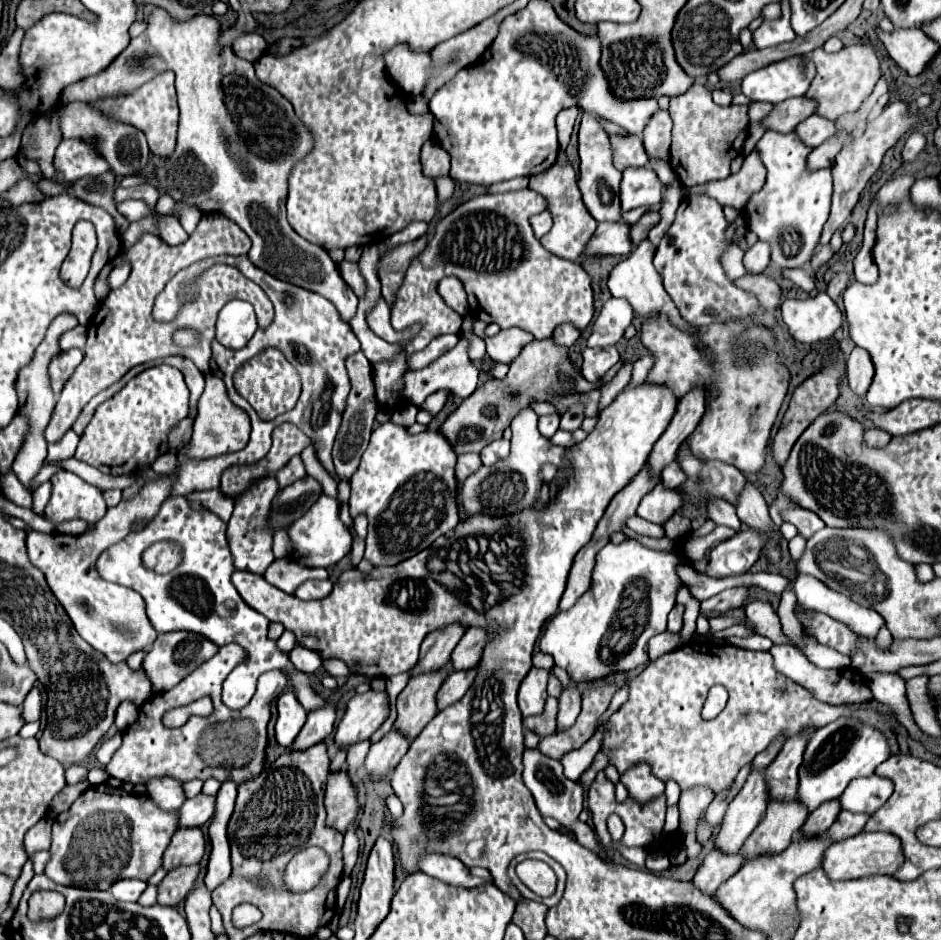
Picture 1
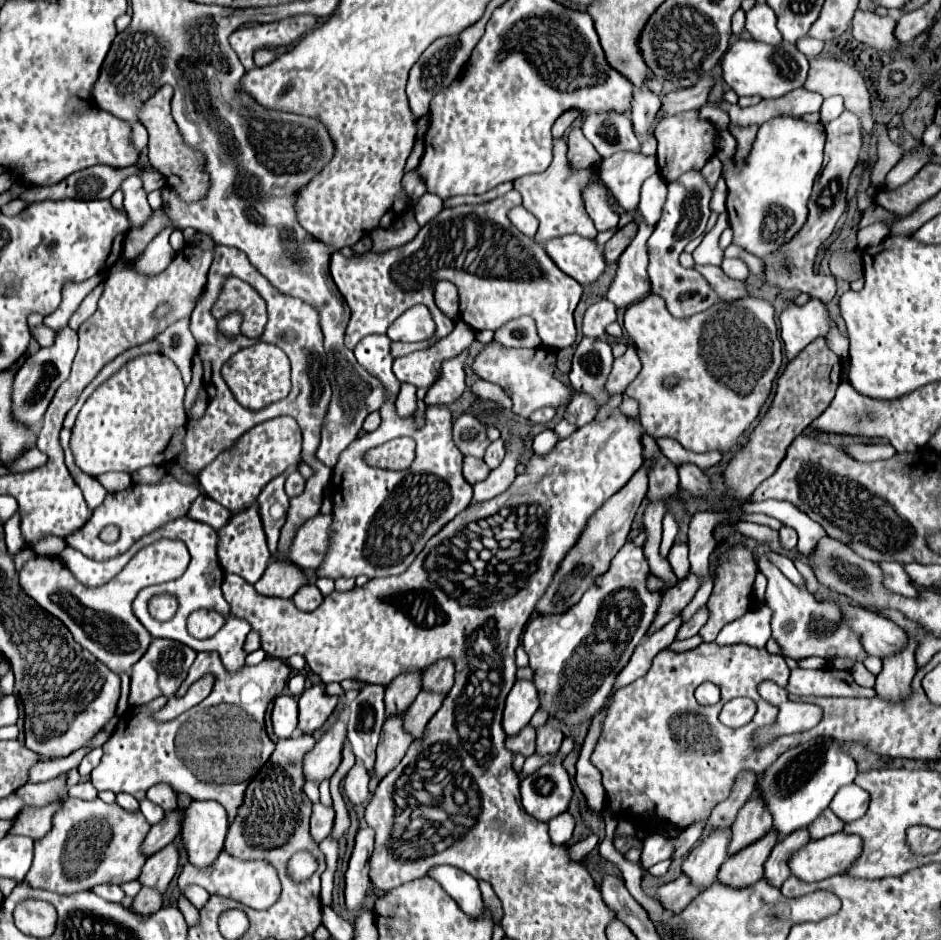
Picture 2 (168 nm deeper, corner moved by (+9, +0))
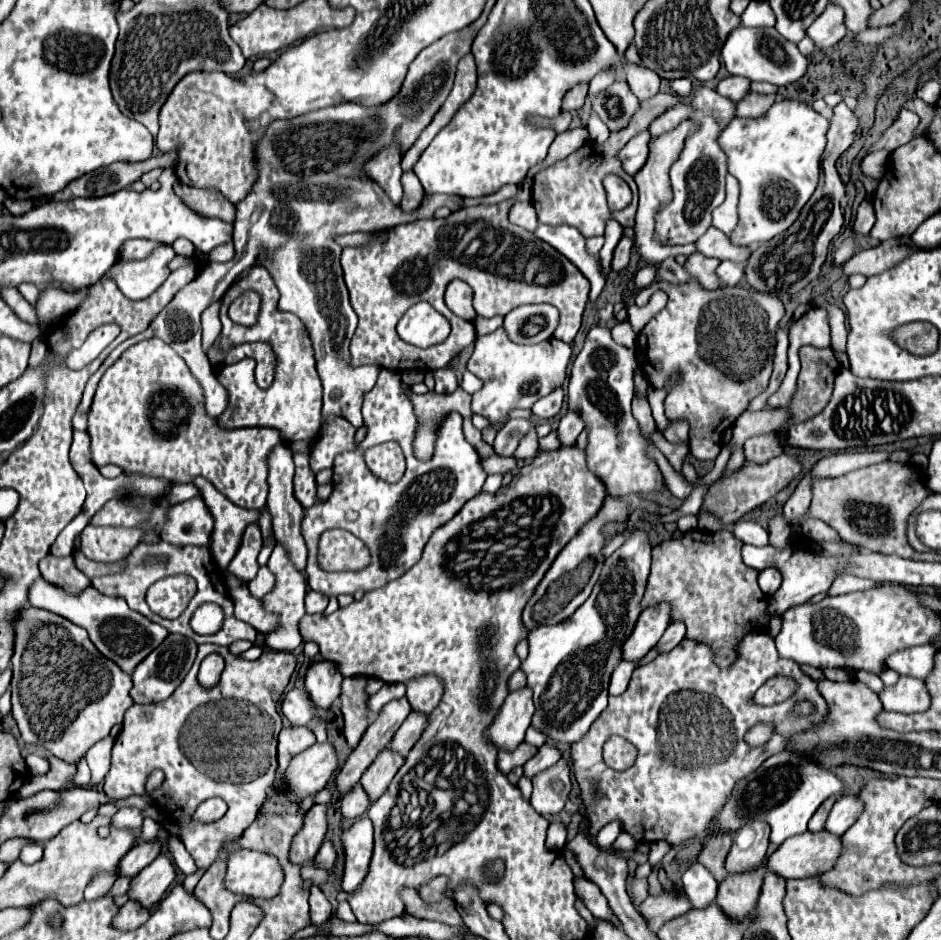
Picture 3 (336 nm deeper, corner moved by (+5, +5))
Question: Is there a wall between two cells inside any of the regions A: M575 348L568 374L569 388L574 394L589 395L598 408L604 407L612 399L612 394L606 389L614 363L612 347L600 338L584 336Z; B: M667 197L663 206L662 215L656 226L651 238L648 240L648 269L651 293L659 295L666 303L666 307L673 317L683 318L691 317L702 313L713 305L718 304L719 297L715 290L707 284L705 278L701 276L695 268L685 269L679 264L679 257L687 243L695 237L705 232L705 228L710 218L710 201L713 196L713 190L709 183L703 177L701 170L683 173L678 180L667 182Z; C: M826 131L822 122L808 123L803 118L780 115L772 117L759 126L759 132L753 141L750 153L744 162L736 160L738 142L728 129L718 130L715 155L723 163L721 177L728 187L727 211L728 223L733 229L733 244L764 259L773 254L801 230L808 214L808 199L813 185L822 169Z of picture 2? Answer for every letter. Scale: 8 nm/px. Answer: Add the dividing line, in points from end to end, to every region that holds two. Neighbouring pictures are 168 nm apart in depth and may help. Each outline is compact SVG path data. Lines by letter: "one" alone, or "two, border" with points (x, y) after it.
A: one
B: one
C: one

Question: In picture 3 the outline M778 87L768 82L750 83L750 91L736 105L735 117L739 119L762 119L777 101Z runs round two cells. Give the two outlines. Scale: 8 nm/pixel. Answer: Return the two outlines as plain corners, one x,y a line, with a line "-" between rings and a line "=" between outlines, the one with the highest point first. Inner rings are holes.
753,82
750,83
750,91
753,91
753,93
755,94
761,95
777,95
779,88
769,84
768,82
=
749,91
736,105
735,117
739,119
762,119
777,101
774,94
761,95

